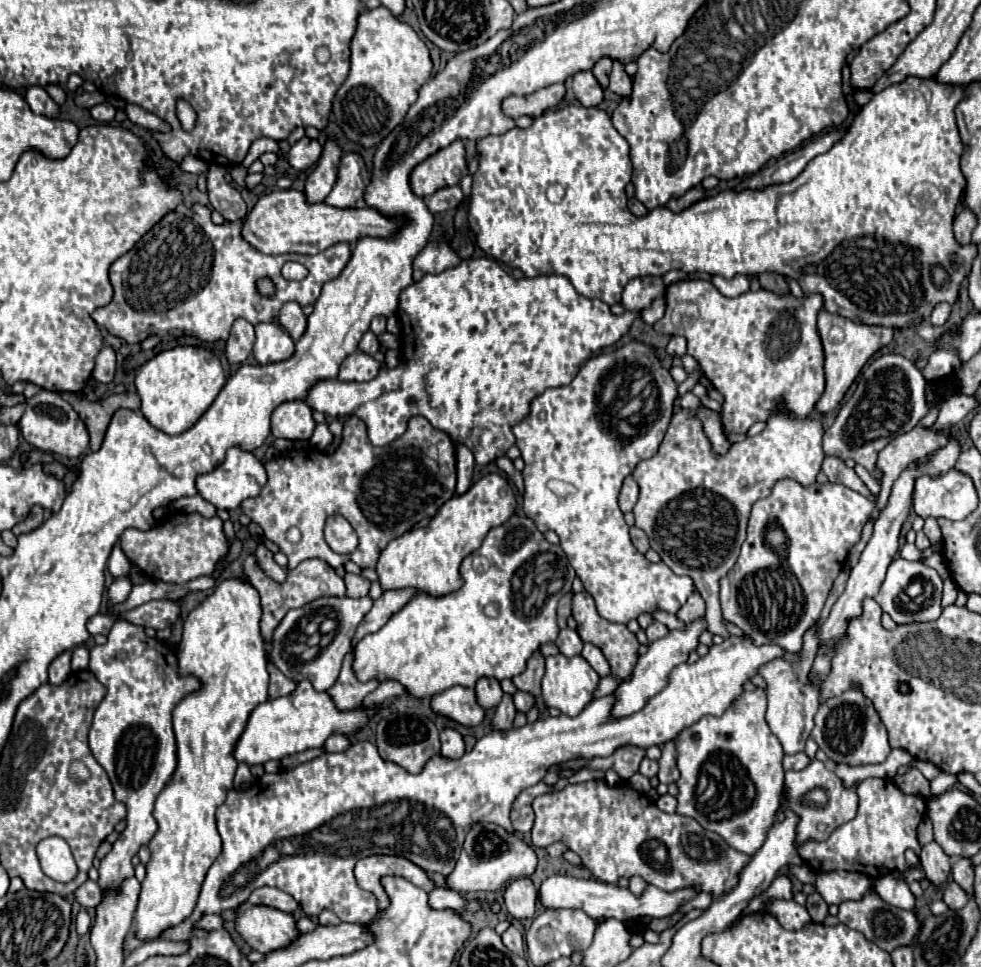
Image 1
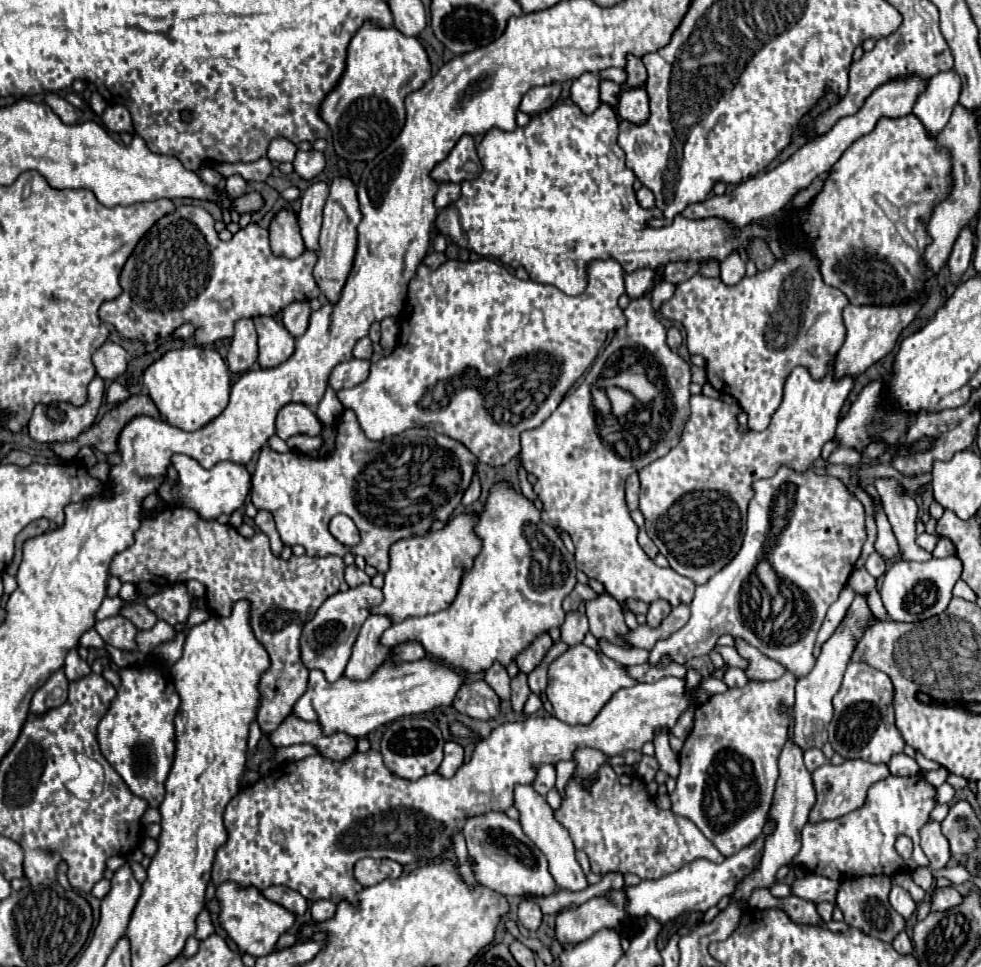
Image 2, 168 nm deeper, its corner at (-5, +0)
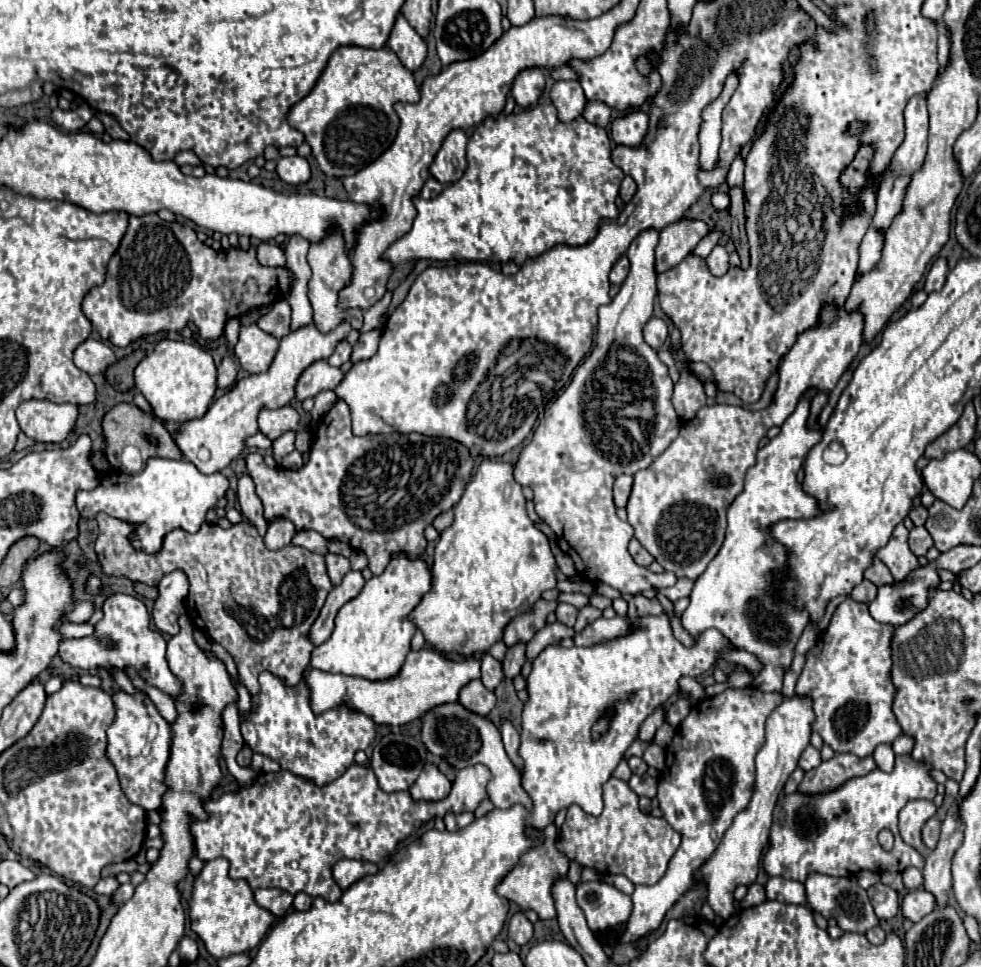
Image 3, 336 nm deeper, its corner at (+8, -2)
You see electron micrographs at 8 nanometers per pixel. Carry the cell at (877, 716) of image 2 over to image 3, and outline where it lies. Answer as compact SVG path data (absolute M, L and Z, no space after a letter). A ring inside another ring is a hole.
M846 597L846 601L836 609L826 633L816 641L816 645L806 655L806 665L796 683L796 695L812 697L812 709L816 715L812 729L824 739L826 745L830 745L838 753L844 751L854 753L858 757L868 757L880 743L890 745L896 737L902 735L902 729L892 713L896 687L890 679L890 667L892 667L890 641L894 637L894 629L896 629L894 625L878 623L870 615L868 605L856 603L854 599Z

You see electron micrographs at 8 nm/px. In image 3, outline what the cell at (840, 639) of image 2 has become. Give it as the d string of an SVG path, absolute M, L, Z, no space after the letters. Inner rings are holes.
M784 699L782 705L770 715L766 725L766 743L756 757L756 783L754 795L744 811L734 817L732 827L722 837L712 859L698 871L698 879L704 879L708 885L708 903L722 919L728 919L734 913L734 889L740 883L754 883L758 875L758 865L762 857L762 849L768 843L768 833L772 825L772 811L778 801L778 793L782 791L786 779L798 765L798 757L806 745L810 745L810 733L814 723L814 711L810 699Z

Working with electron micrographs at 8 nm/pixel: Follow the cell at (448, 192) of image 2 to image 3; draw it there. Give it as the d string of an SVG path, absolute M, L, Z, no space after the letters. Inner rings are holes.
M430 177L430 179L424 183L424 187L422 187L420 195L422 195L424 199L432 199L432 197L436 197L442 189L444 189L444 185L442 185L442 183L438 183L434 177Z

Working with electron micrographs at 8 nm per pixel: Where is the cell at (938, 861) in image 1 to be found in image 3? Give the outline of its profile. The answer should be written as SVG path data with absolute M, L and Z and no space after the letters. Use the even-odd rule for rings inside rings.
M912 799L908 801L902 811L898 813L898 827L900 835L908 845L914 845L920 853L926 853L926 847L922 845L922 825L936 815L936 805L930 799Z

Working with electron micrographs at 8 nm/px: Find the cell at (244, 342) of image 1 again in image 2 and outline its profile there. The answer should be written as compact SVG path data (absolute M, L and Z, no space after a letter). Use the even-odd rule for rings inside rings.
M239 319L235 323L235 335L227 353L231 373L243 373L257 361L257 333L253 319Z

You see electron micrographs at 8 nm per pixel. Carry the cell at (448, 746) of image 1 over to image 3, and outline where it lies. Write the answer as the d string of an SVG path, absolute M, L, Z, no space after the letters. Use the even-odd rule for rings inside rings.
M426 765L410 787L410 795L414 801L442 801L448 797L452 785L450 781L438 771L436 765Z

